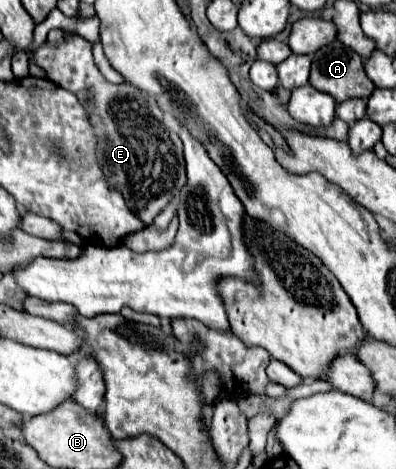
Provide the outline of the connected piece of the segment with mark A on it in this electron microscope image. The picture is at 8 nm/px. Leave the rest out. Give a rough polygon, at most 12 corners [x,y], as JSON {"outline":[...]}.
{"outline":[[341,41],[313,57],[309,83],[337,103],[367,99],[375,85]]}

